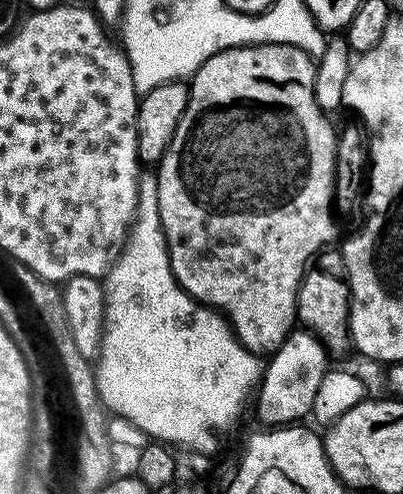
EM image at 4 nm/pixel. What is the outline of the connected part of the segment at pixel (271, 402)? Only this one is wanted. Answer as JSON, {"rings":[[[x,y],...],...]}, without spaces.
{"rings":[[[295,330],[288,335],[278,351],[270,357],[271,362],[268,368],[266,365],[257,388],[257,416],[262,425],[271,428],[290,425],[310,415],[313,398],[329,366],[327,359],[326,349],[312,333]]]}

